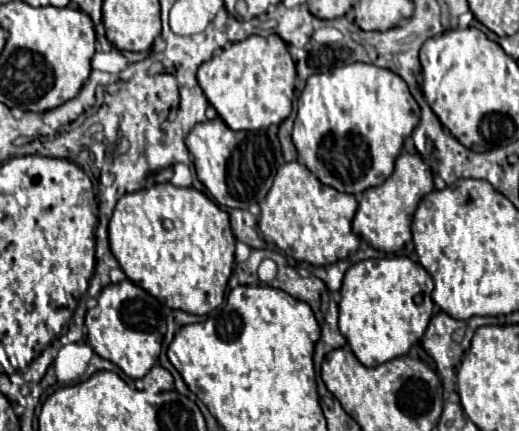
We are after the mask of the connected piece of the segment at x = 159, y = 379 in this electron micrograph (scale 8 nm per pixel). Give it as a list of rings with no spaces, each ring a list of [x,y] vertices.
[[[156,364],[144,378],[136,380],[136,388],[148,392],[164,392],[164,390],[172,390],[172,386],[174,386],[172,374],[160,364]]]

